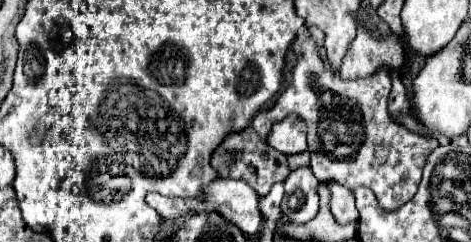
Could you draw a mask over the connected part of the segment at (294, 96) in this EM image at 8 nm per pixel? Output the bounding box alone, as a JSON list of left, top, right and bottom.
[253,37,437,209]

